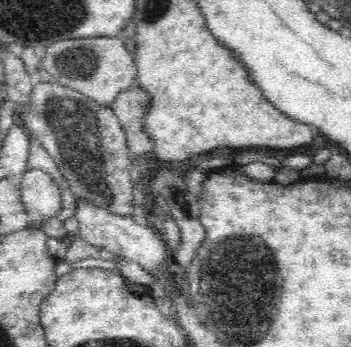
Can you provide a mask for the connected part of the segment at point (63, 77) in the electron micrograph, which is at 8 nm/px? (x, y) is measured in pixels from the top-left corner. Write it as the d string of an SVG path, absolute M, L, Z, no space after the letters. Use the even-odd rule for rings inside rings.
M121 35L60 40L43 49L40 55L42 67L58 84L79 91L104 107L111 107L120 91L137 82L134 56L126 49Z

